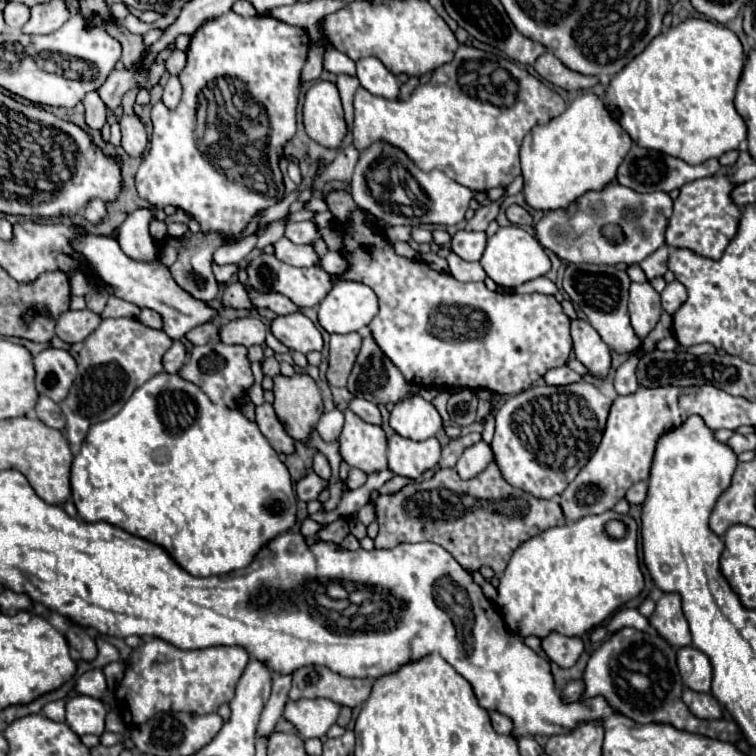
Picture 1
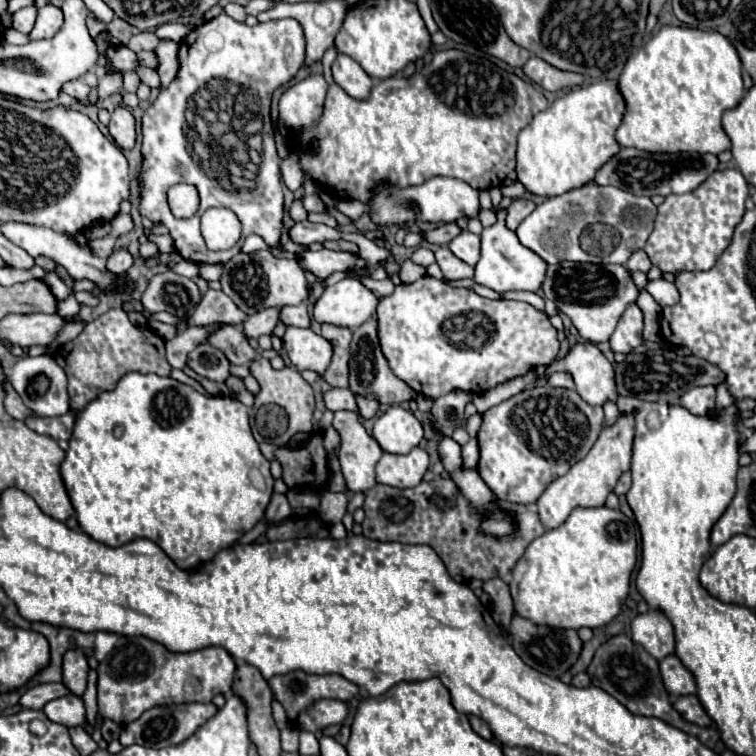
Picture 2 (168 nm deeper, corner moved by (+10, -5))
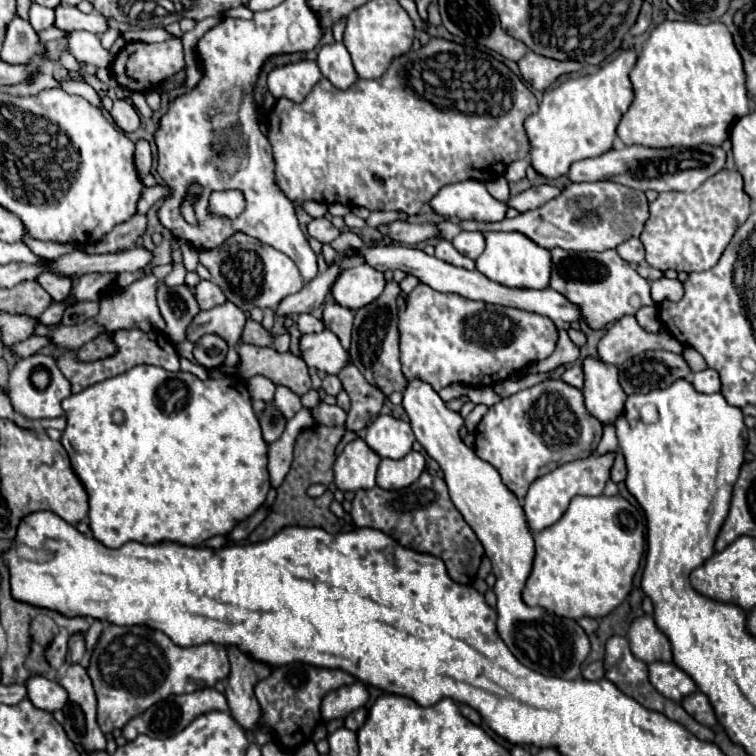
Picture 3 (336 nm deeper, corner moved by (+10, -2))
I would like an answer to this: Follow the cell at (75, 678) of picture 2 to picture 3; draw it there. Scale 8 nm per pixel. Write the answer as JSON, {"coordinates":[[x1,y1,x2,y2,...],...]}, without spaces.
{"coordinates":[[67,664,65,676,59,680,59,684,67,690,69,702,65,704,65,732,73,742,83,742,83,748,87,752,93,750,105,750,105,736,97,728,95,720,95,692,91,686,91,680,87,676,87,670,81,664]]}

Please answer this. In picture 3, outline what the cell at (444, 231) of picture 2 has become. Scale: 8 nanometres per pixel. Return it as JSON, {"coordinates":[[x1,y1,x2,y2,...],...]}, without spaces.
{"coordinates":[[393,222,379,226,383,234,389,234,395,242,415,246,419,242,431,240,431,238,441,238,441,232,437,224,409,224,409,222]]}

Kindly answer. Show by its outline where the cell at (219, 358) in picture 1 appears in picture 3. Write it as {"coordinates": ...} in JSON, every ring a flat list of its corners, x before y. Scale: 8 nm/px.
{"coordinates":[[209,334,209,336,203,336,195,348,193,348,193,356,195,360,205,366,205,368,219,368,223,362,225,362,225,356,227,356,227,342,215,334]]}

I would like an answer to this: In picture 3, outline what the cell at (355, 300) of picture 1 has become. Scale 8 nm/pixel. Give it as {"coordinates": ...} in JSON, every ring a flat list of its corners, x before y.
{"coordinates":[[359,264,355,268,345,270,337,278,337,282,331,288,331,294,339,306,359,310,377,300,383,288,385,288,383,272,373,270,369,264]]}

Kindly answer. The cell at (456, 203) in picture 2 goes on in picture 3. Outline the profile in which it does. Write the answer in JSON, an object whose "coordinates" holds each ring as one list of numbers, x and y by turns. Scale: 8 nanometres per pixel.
{"coordinates":[[463,180,443,186,429,200,429,206,435,214,457,220,497,222,503,220,507,212,507,204,497,202,485,190,485,184,477,180]]}

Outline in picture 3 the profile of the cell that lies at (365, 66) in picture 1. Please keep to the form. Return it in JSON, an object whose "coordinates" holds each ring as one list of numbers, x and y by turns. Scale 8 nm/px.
{"coordinates":[[333,42,329,46,323,46,317,56,317,64,319,64,323,76,335,88,345,90,345,88,351,88,359,80,355,66,351,62,351,56,343,44]]}

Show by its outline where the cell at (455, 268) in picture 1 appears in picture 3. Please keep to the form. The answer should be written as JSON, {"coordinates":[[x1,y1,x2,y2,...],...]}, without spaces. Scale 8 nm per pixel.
{"coordinates":[[441,238,441,240,437,242,437,246,435,246,435,256,437,256,439,260,443,260,443,262,453,264,453,266,461,266,461,268,467,268,467,270,475,270,475,262,473,262,471,258,463,256,461,252,457,252,457,250,453,248,453,244,447,242,447,240,443,240,443,238]]}

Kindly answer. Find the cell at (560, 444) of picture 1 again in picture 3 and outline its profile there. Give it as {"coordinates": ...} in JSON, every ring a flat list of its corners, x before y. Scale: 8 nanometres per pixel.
{"coordinates":[[547,378,527,390,521,390,509,398,503,398,499,404,487,410,487,414,481,418,475,430,475,452,481,460,489,462,501,474,503,484,523,502,529,486,537,478,553,472,561,464,585,458,589,456,589,452,595,452,601,440,601,434,603,434,603,424,585,408,583,392,579,388,565,384,563,380]]}

